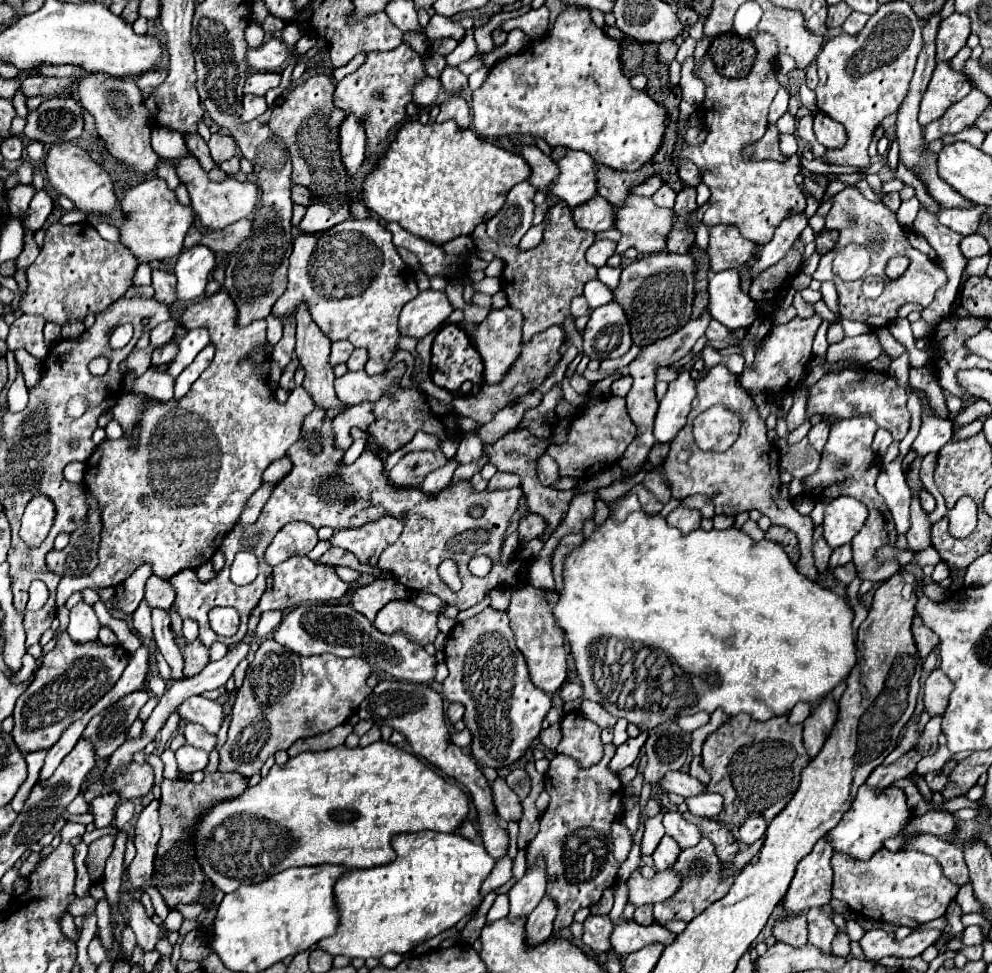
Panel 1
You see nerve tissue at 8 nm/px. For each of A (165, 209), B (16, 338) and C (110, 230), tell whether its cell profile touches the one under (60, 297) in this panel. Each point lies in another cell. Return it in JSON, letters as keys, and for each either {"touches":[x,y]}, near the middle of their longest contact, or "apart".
{"A":{"touches":[129,250]},"B":{"touches":[36,314]},"C":{"touches":[103,238]}}

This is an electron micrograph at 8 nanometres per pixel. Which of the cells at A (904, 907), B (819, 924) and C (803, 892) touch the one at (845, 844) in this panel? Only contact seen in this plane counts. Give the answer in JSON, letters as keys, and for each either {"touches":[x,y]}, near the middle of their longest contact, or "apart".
{"A":{"touches":[857,857]},"B":"apart","C":{"touches":[829,843]}}

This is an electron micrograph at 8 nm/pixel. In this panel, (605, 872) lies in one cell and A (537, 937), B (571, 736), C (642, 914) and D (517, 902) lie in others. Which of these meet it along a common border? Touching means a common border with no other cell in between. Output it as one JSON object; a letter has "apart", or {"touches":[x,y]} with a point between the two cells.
{"A":{"touches":[556,912]},"B":{"touches":[578,762]},"C":"apart","D":{"touches":[544,871]}}

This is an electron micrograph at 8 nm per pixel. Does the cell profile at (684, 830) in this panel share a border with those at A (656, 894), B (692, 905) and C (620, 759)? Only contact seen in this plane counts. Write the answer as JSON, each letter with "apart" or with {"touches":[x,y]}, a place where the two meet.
{"A":"apart","B":{"touches":[692,845]},"C":"apart"}

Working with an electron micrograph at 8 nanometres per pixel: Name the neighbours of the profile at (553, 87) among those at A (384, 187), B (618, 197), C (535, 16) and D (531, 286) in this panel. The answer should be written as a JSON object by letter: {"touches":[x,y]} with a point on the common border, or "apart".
{"A":{"touches":[478,136]},"B":{"touches":[622,170]},"C":{"touches":[540,37]},"D":"apart"}

